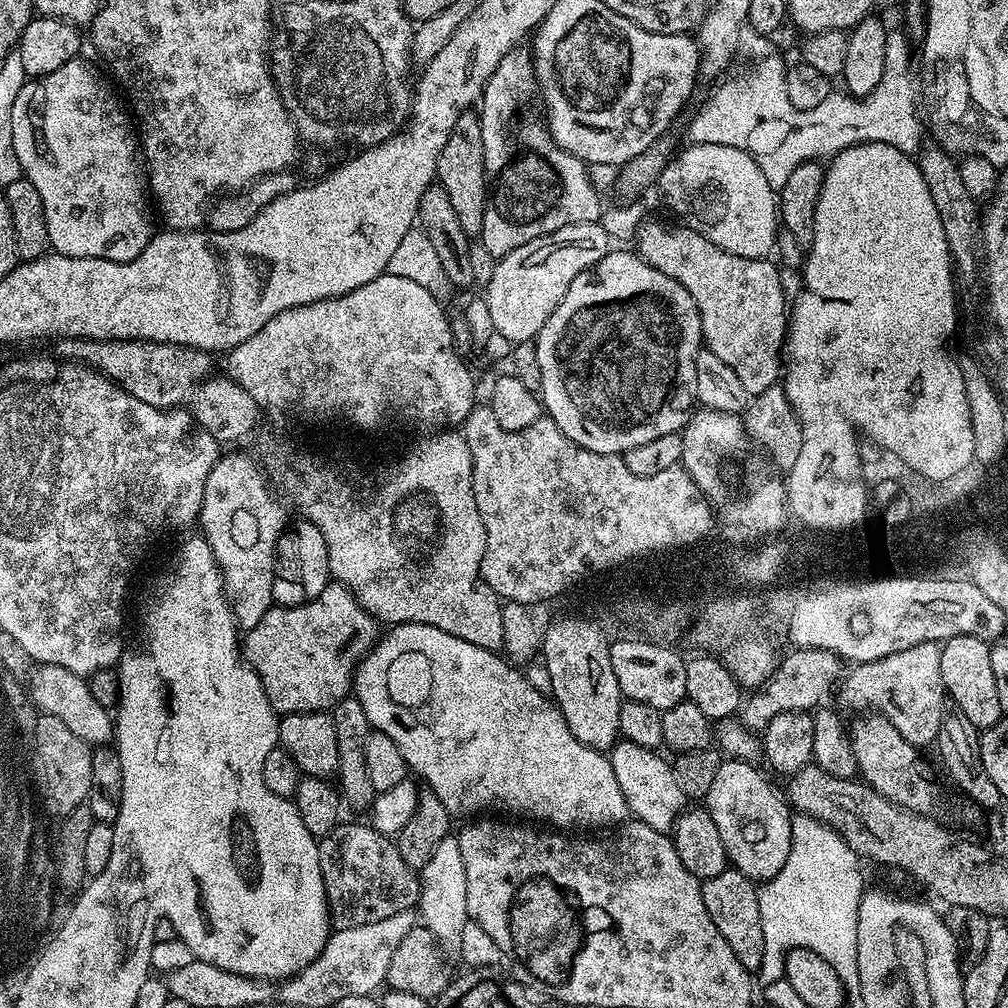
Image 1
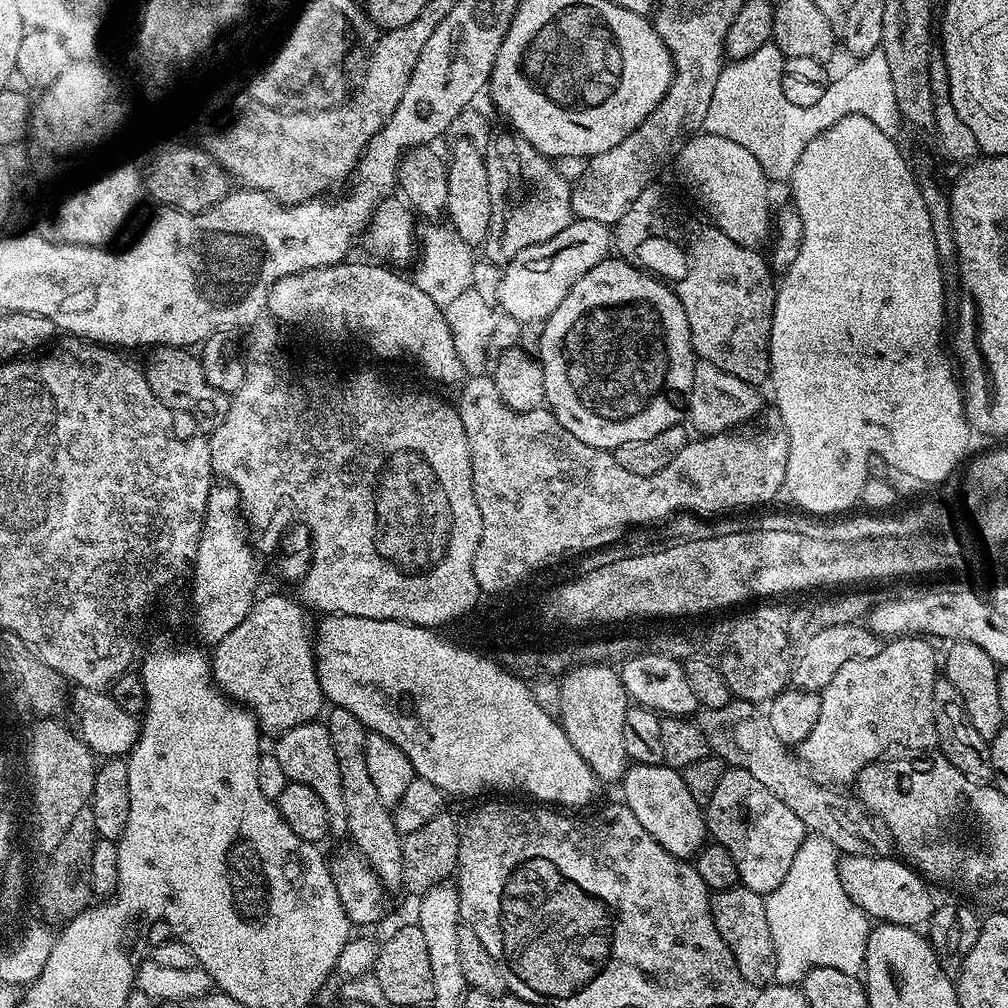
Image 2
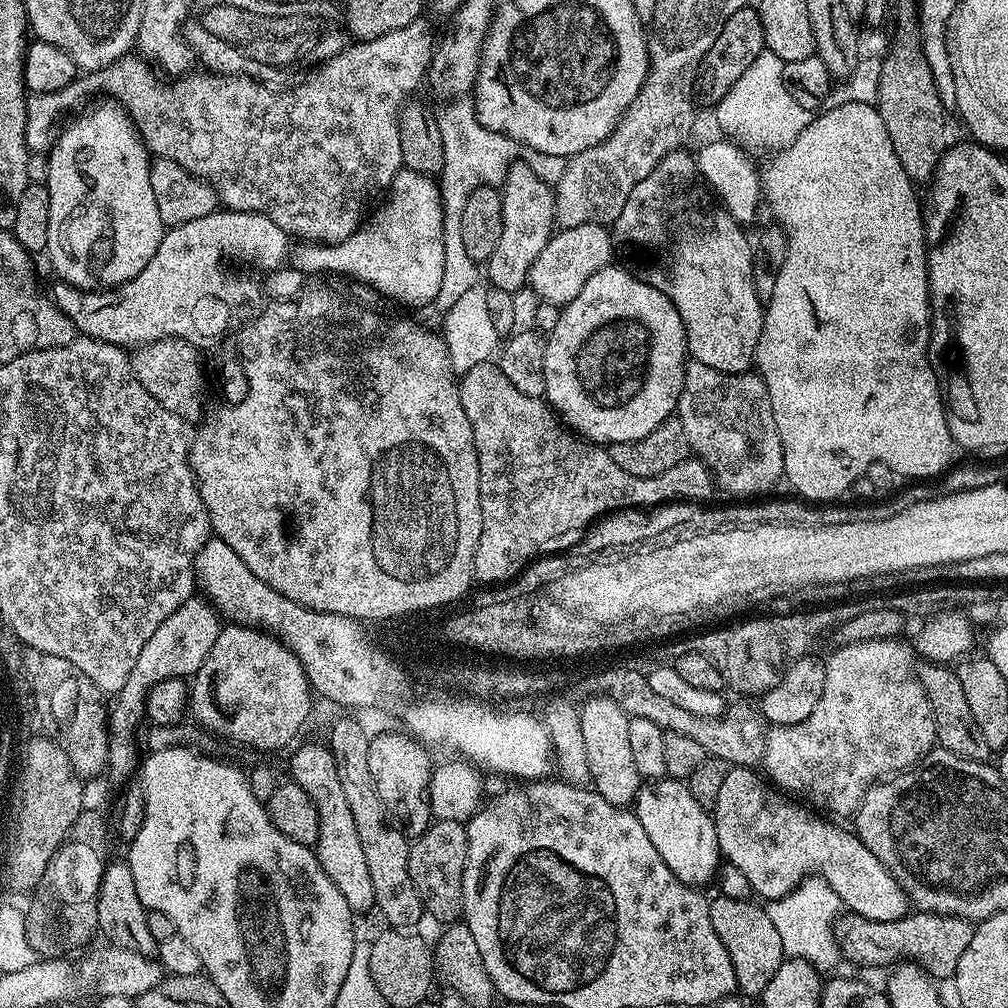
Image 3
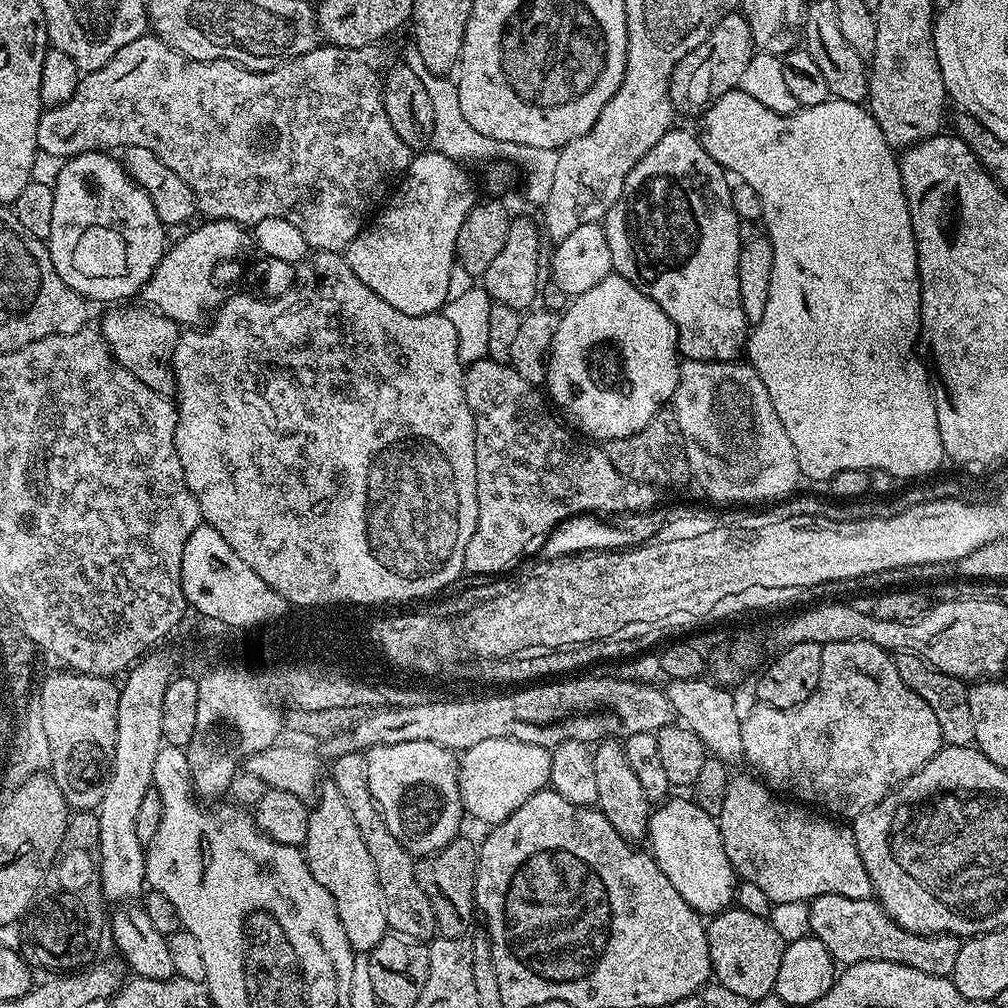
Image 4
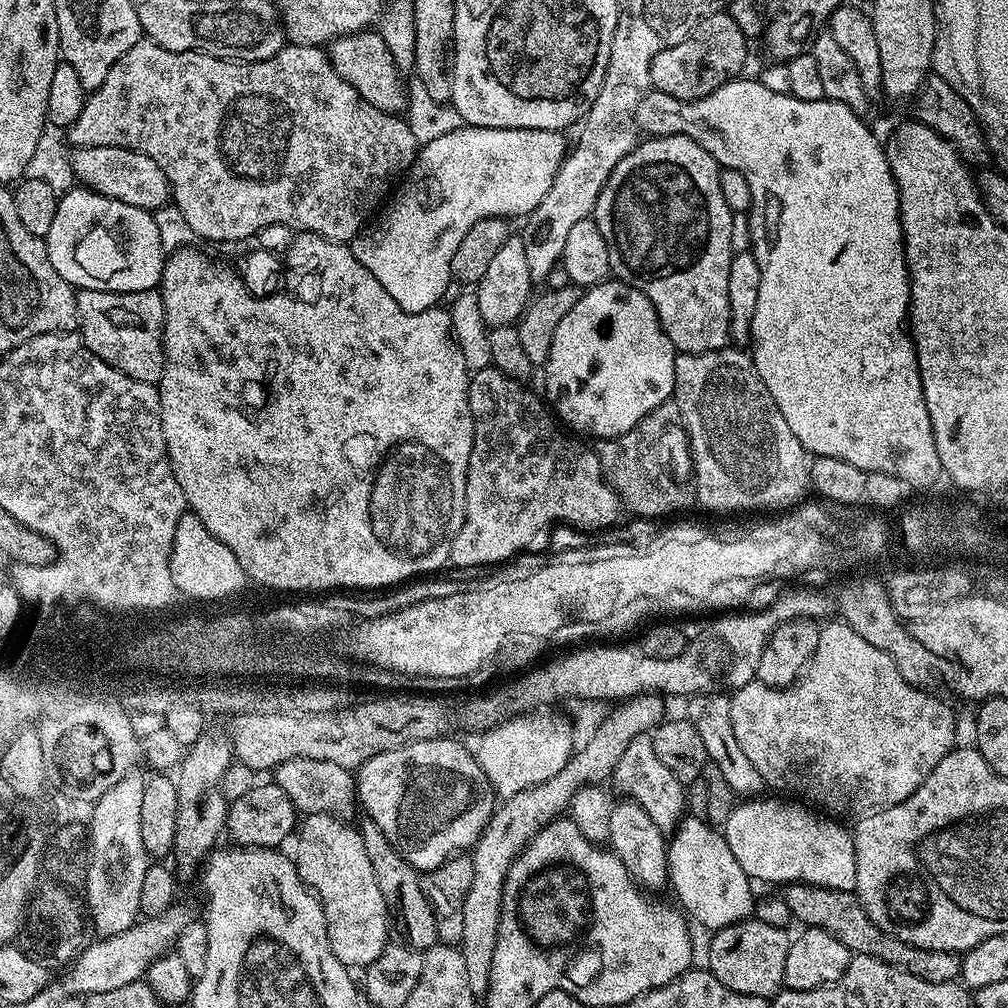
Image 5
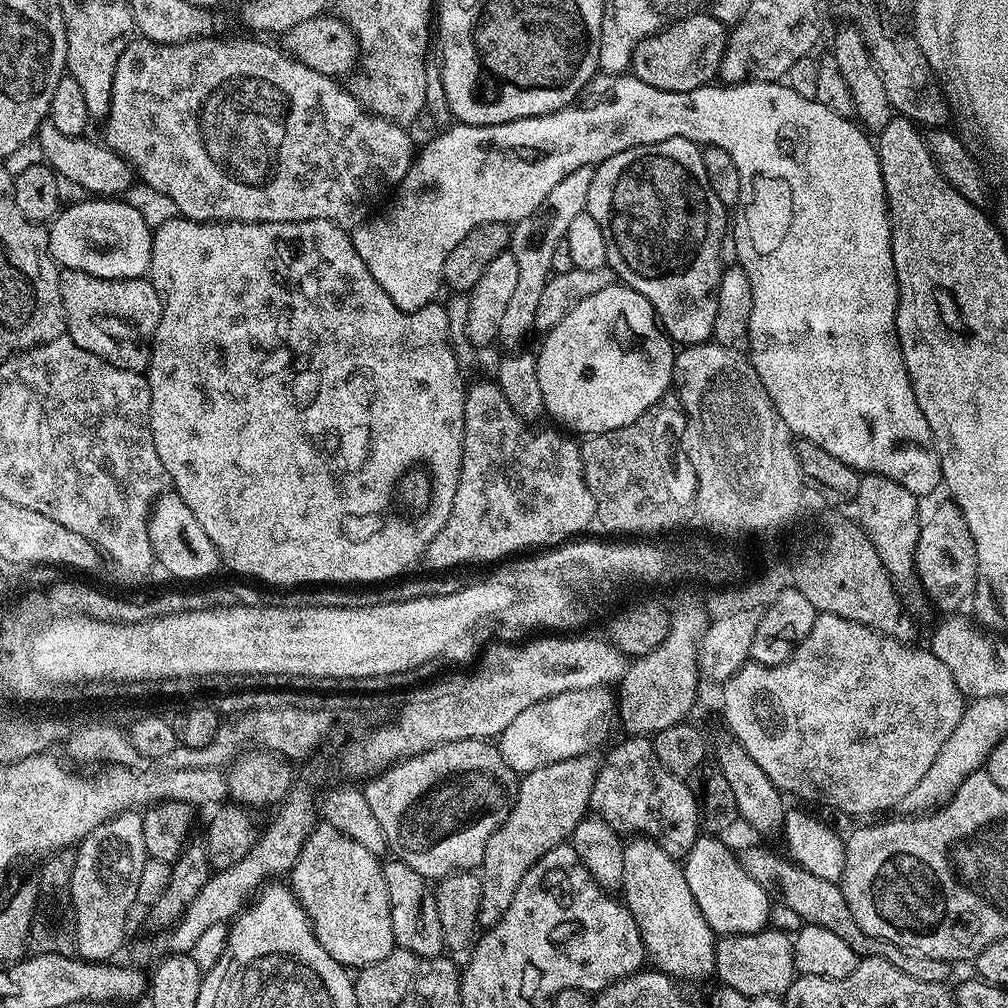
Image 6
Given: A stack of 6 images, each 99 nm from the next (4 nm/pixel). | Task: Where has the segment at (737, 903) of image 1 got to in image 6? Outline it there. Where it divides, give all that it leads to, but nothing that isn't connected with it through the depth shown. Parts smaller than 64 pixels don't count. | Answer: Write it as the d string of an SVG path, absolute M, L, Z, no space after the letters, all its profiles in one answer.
M769 926L754 934L720 936L716 941L715 979L720 979L723 987L738 990L738 994L783 997L797 975L789 933Z

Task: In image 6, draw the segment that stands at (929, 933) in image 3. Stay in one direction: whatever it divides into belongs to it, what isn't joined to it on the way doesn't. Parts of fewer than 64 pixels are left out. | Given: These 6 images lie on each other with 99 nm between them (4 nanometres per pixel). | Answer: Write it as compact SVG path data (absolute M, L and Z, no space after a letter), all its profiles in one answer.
M752 848L749 852L741 851L739 857L741 864L756 877L756 880L768 892L769 897L779 897L786 906L791 906L802 917L805 924L822 926L822 930L831 930L833 934L838 934L838 938L843 938L846 946L850 946L850 950L854 950L857 957L886 958L886 962L898 966L902 974L910 974L910 978L918 978L918 982L944 984L947 981L946 978L953 968L949 961L905 952L903 948L894 946L882 938L874 938L862 931L858 922L854 922L854 914L850 914L850 906L846 906L846 898L837 881L818 878L818 874L810 874L810 870L806 870L787 855L774 856L762 848Z

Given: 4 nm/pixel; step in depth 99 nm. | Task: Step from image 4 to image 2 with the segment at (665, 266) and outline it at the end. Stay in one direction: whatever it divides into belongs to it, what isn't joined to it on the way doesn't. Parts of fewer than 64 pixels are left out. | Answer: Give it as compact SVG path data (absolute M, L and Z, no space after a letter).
M656 187L644 188L614 226L615 251L620 251L617 253L635 268L643 268L670 285L686 310L692 349L700 360L726 370L726 374L734 374L734 378L742 378L747 384L763 385L768 380L768 339L778 287L769 261L765 257L763 260L755 247L734 242L734 238L707 219L688 217L682 205L668 204L667 190Z

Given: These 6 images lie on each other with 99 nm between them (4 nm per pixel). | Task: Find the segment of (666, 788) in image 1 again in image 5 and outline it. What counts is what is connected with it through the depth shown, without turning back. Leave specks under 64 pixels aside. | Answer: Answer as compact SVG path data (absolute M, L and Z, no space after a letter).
M691 814L676 825L668 840L668 876L670 888L676 891L679 907L693 921L697 920L707 930L725 928L739 920L747 920L754 912L754 895L752 896L753 881L738 866L738 858L730 851L723 831L719 827L707 824Z

